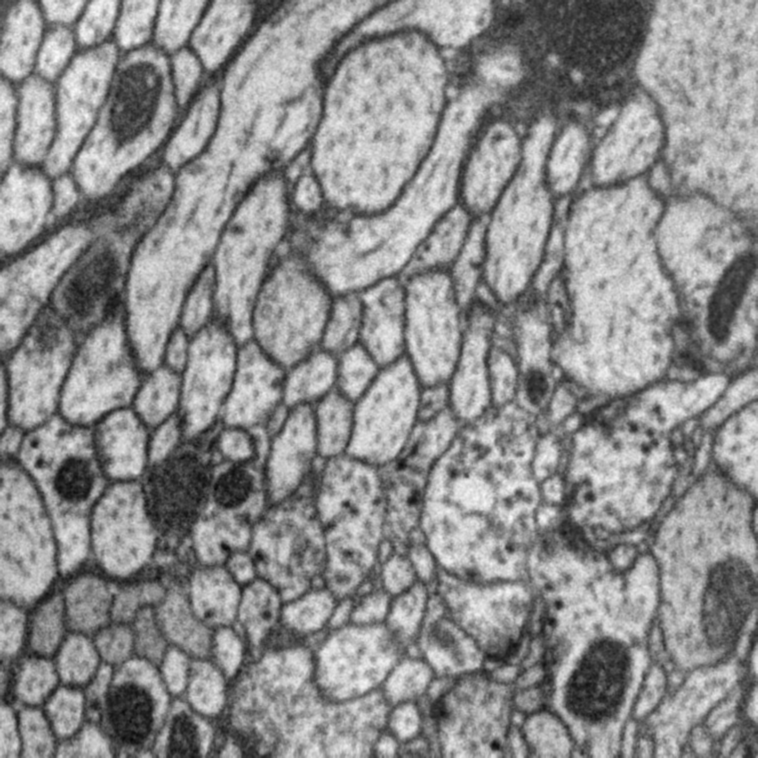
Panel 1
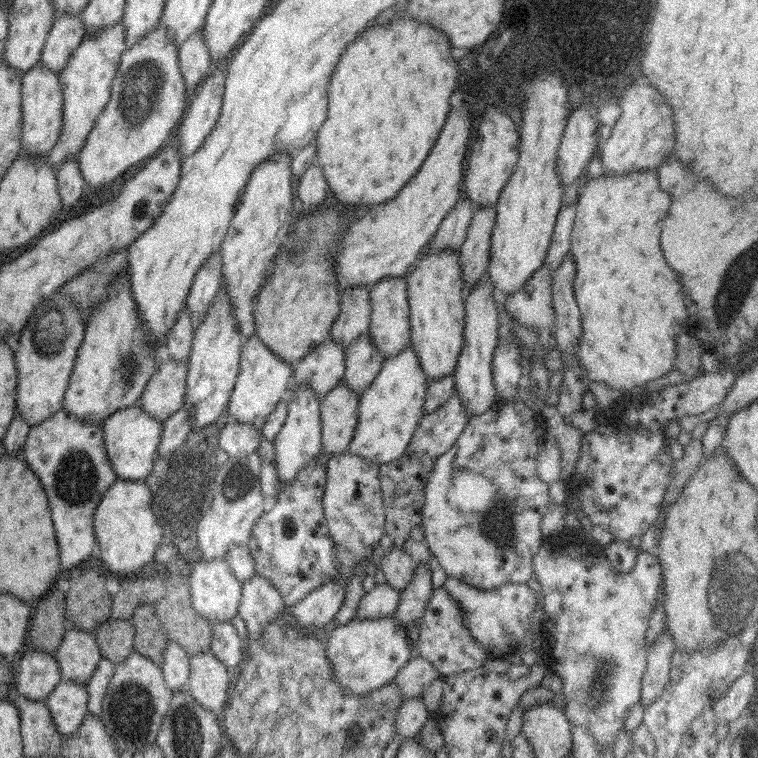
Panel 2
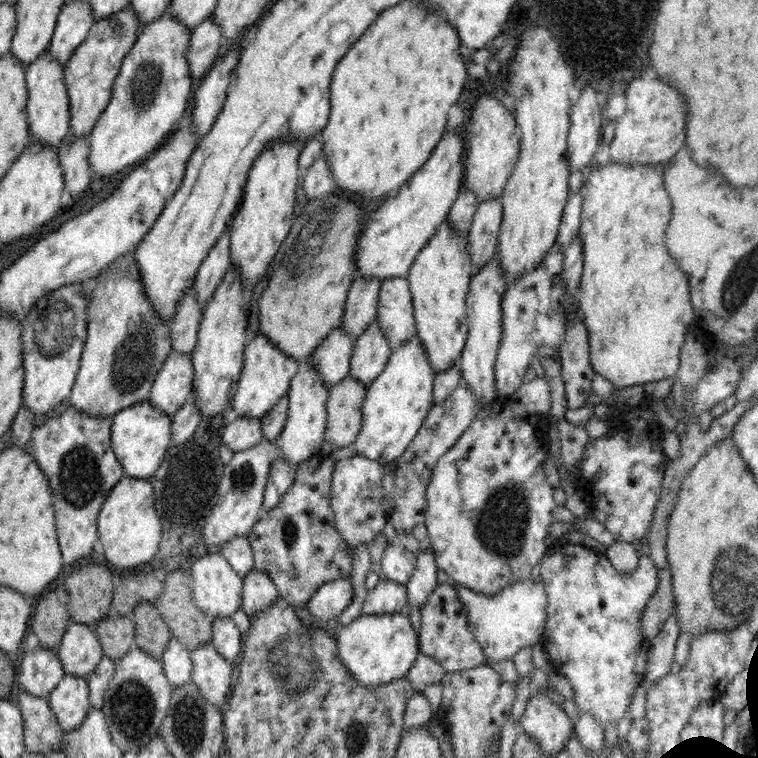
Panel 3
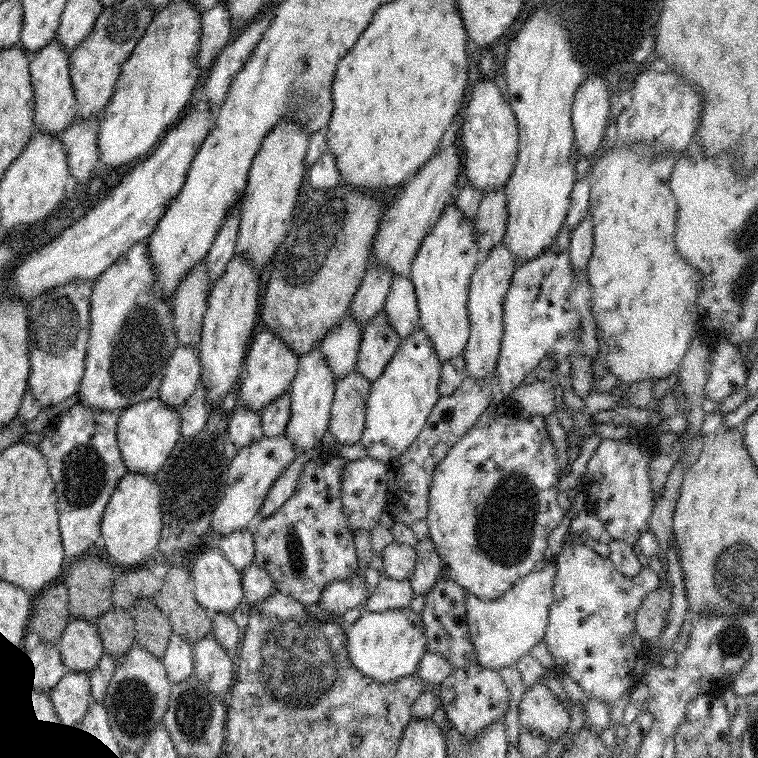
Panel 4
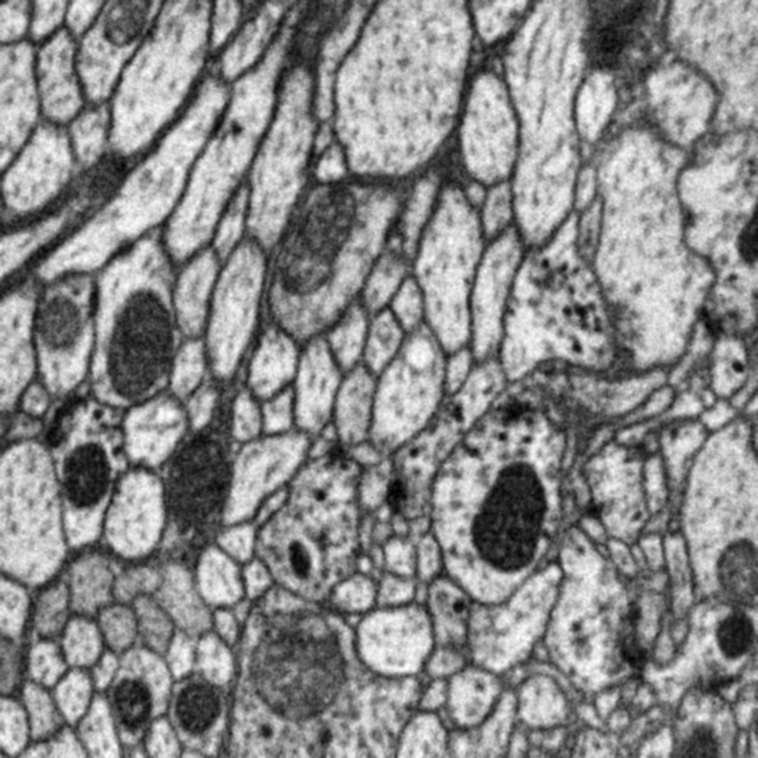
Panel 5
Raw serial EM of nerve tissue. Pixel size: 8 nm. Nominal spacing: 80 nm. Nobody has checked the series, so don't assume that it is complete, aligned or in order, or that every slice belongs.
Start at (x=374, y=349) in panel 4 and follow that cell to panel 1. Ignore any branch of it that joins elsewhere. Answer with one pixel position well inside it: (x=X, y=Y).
(x=357, y=369)

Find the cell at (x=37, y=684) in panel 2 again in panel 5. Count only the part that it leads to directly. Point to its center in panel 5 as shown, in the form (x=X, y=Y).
(x=45, y=665)

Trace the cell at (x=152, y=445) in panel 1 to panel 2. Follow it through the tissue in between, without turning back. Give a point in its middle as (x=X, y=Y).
(x=175, y=430)

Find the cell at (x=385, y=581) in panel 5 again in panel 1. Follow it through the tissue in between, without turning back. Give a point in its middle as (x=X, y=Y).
(x=374, y=609)

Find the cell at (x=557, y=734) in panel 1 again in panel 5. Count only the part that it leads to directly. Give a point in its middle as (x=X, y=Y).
(x=542, y=706)

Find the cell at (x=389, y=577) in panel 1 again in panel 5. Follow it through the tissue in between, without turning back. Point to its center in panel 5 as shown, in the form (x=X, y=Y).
(x=401, y=554)

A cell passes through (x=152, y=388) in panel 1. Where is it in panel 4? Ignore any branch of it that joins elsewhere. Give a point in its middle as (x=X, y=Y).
(x=182, y=376)

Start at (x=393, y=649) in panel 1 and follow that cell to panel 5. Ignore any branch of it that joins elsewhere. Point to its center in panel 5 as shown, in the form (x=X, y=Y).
(x=397, y=641)

